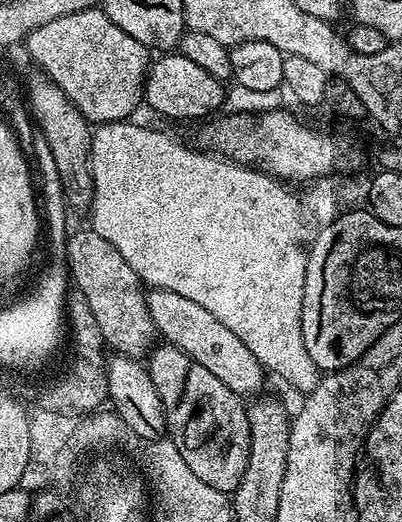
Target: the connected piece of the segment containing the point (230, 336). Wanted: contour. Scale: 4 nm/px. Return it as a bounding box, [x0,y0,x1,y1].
[146,288,266,395]

